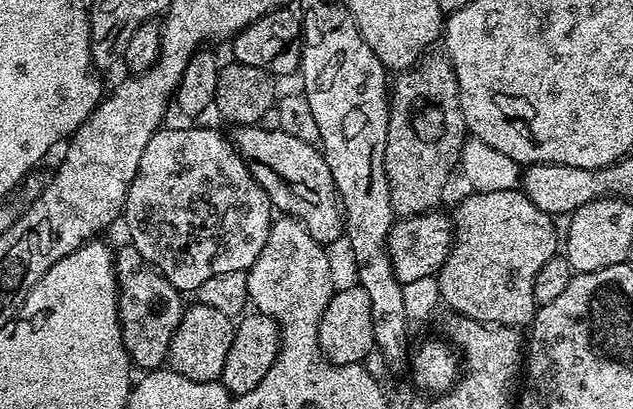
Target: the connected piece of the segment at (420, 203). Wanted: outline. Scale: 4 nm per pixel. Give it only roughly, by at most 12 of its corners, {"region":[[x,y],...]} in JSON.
{"region":[[456,73],[393,80],[384,169],[395,216],[439,206],[468,132]]}

